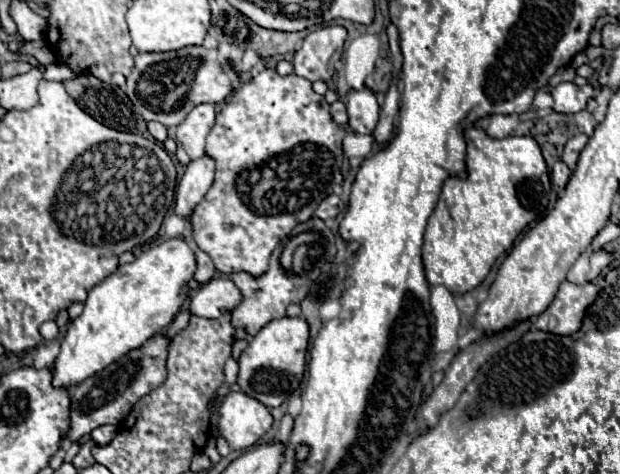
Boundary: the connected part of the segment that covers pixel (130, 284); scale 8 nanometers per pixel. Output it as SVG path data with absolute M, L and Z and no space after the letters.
M167 239L161 245L151 247L149 251L141 253L133 263L119 265L119 269L113 275L109 275L105 281L101 281L89 291L83 313L75 321L71 321L69 331L61 341L61 353L57 355L53 369L51 369L53 387L65 387L65 389L75 387L87 377L93 377L95 373L103 371L107 365L117 361L121 355L141 347L153 335L165 331L175 319L175 315L179 313L187 297L185 285L193 279L193 273L195 273L195 255L183 239Z

